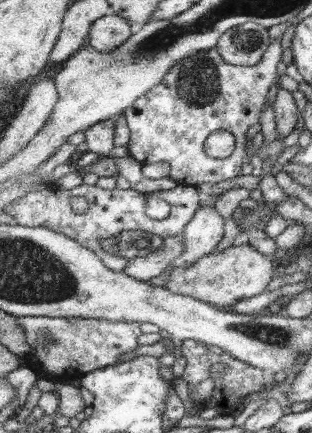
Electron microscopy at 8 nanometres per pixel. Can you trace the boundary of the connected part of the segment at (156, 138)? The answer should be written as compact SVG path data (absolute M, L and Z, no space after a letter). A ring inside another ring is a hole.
M271 40L270 48L265 53L265 58L261 63L252 67L240 67L229 64L221 57L216 49L201 51L195 53L174 66L173 71L169 73L161 84L141 96L130 107L126 108L124 118L129 129L132 130L132 141L129 144L129 156L134 157L141 164L154 164L154 162L168 162L171 171L169 176L178 184L190 186L201 182L222 182L230 180L242 170L244 162L244 150L246 148L246 130L258 122L262 104L266 100L266 94L270 90L270 84L276 82L276 76L280 70L276 70L276 64L282 58L283 48L281 40ZM224 130L232 133L236 139L236 146L232 155L228 158L217 159L206 155L204 144L210 134Z

